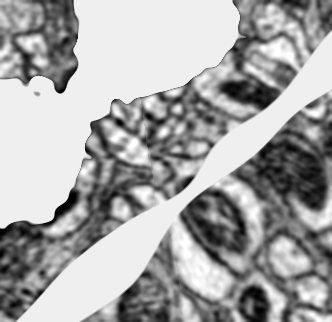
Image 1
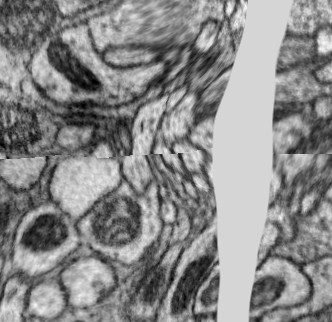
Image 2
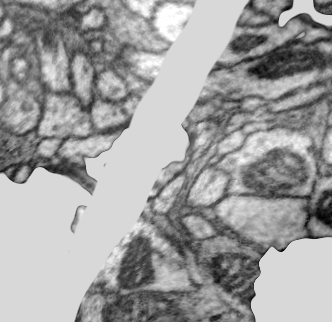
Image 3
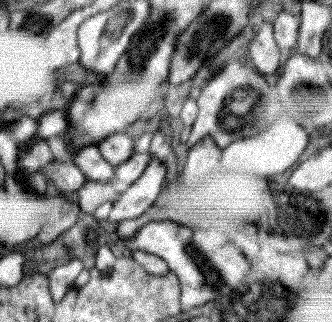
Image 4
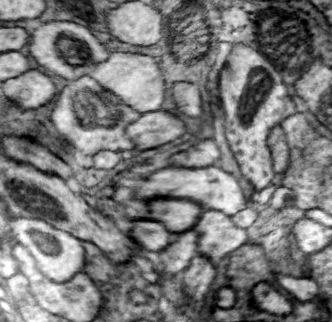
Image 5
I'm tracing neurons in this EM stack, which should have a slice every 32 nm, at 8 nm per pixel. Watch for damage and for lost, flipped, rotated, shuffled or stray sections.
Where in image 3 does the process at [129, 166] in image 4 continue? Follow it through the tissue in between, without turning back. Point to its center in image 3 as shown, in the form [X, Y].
[104, 116]

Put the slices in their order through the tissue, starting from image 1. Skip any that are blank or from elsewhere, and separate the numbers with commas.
1, 4, 2, 5, 3

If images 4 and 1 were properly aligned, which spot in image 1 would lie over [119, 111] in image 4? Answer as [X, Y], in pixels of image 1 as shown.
[209, 81]

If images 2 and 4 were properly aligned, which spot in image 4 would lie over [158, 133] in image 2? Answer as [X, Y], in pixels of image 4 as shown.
[121, 189]

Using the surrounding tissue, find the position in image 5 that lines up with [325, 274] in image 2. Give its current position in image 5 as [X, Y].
[79, 298]

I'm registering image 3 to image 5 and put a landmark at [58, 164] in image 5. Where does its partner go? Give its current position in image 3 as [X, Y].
[279, 107]

